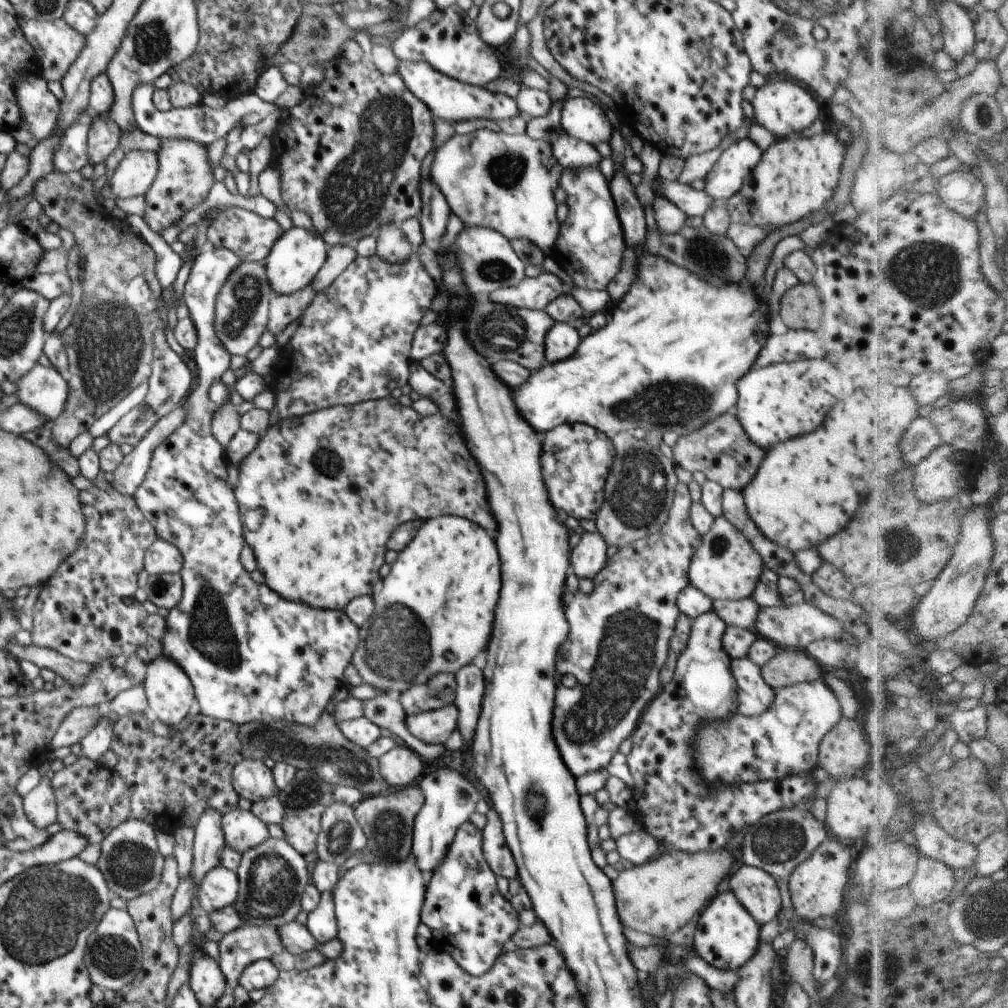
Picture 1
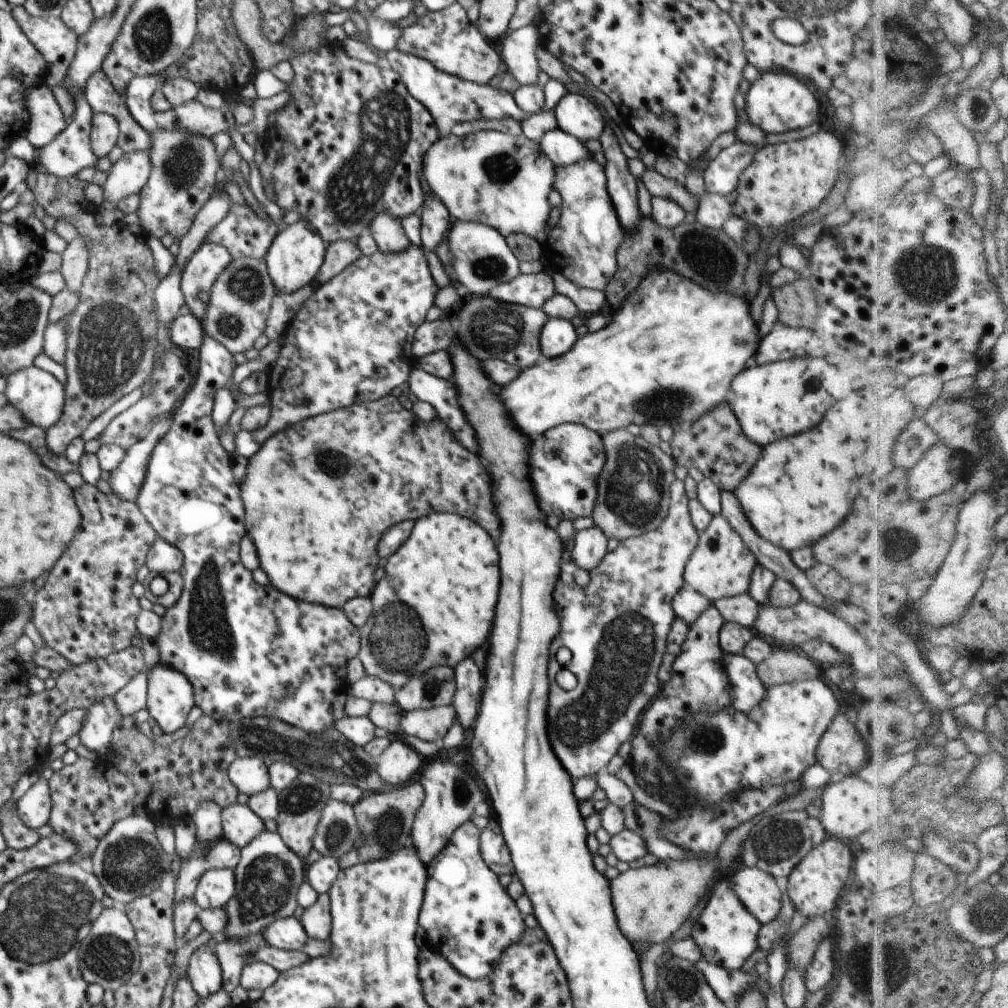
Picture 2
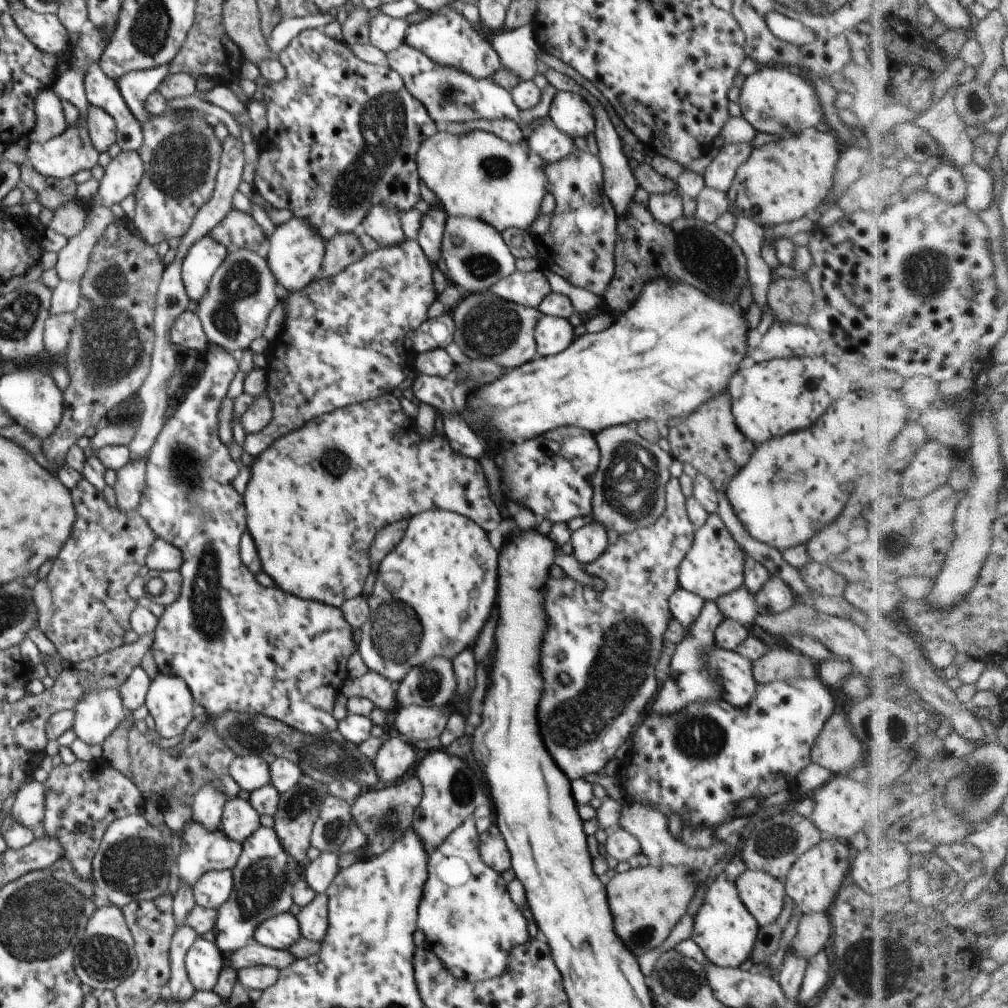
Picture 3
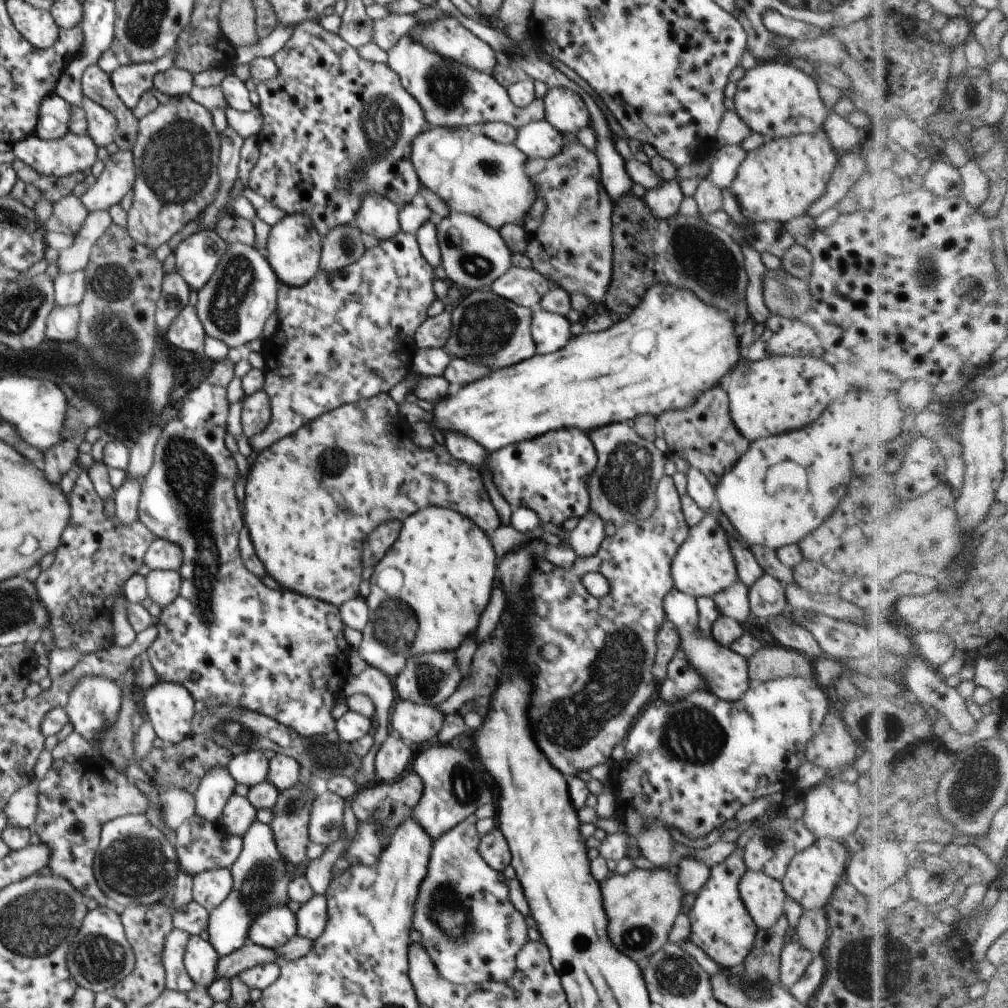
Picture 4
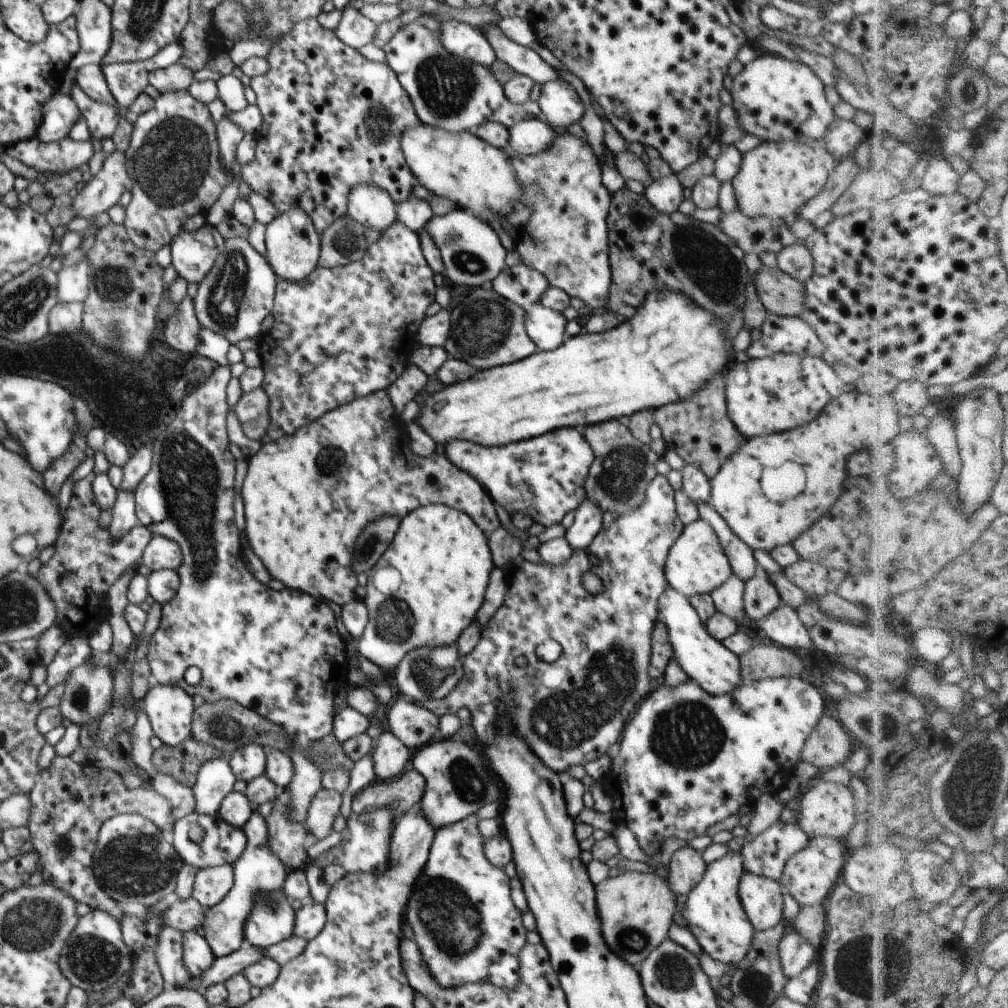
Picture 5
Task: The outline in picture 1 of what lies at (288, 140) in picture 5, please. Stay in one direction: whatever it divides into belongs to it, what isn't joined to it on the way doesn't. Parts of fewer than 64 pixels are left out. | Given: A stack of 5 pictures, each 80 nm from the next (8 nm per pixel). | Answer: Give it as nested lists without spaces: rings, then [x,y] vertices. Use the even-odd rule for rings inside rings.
[[[342,56],[337,57],[336,59],[332,61],[328,61],[327,63],[322,63],[325,67],[325,78],[323,81],[320,82],[320,84],[317,86],[317,88],[312,88],[312,92],[304,97],[301,100],[300,104],[297,104],[293,108],[289,108],[285,111],[285,114],[282,116],[282,119],[280,121],[279,127],[274,131],[274,134],[271,136],[272,144],[273,144],[273,158],[274,162],[273,164],[278,166],[279,171],[281,172],[281,195],[282,200],[284,201],[284,204],[288,207],[288,210],[291,211],[302,211],[308,214],[313,222],[313,228],[314,231],[317,232],[323,239],[326,244],[330,244],[330,246],[334,245],[351,245],[354,246],[354,243],[356,241],[359,241],[361,238],[364,238],[365,236],[374,236],[377,237],[379,235],[379,228],[382,225],[387,225],[388,223],[393,224],[399,224],[402,221],[414,218],[419,216],[421,213],[421,192],[420,192],[420,185],[421,185],[421,176],[420,176],[420,168],[422,168],[422,160],[432,152],[432,149],[434,148],[434,137],[435,137],[435,130],[433,125],[433,114],[431,113],[431,110],[422,102],[419,98],[416,98],[414,94],[412,94],[412,91],[404,84],[404,81],[402,80],[402,77],[396,73],[394,75],[385,75],[382,74],[378,68],[376,68],[376,65],[369,59],[365,58],[361,61],[358,61],[357,63],[349,63],[346,59],[344,59]]]

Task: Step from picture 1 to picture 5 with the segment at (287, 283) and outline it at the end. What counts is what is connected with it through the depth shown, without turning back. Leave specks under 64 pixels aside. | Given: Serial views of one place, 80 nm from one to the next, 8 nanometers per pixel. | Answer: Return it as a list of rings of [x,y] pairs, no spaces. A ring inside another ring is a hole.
[[[293,208],[283,213],[266,225],[265,232],[266,260],[272,270],[290,282],[304,280],[318,266],[321,251],[321,235],[315,229],[313,220],[301,208]]]

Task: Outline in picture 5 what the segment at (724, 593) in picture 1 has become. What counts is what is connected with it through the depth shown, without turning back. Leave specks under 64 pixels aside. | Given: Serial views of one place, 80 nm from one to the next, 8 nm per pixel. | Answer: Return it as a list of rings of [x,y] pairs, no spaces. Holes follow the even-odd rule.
[[[698,519],[689,525],[685,525],[680,538],[670,547],[666,562],[665,562],[665,575],[666,580],[670,587],[682,593],[684,596],[691,597],[694,595],[711,594],[711,592],[722,586],[732,575],[732,569],[727,557],[723,551],[717,534],[714,532],[712,526],[706,519]]]

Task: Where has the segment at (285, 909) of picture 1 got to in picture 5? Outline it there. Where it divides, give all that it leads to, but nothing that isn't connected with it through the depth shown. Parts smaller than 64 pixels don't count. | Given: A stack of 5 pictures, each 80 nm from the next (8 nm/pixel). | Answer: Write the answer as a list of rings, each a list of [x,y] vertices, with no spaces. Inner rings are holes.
[[[256,810],[243,826],[247,843],[245,851],[233,862],[233,885],[230,892],[216,905],[205,911],[203,928],[205,939],[216,958],[238,950],[245,942],[245,920],[259,899],[270,899],[271,892],[280,890],[285,883],[286,866],[269,847],[269,834],[265,818]]]

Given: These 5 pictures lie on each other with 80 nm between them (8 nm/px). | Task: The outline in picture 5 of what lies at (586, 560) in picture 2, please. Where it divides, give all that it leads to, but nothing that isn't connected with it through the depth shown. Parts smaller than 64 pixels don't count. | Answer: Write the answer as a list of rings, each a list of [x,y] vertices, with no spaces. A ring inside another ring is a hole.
[[[584,499],[574,511],[575,519],[565,532],[565,539],[574,551],[585,551],[603,529],[603,514],[591,499]]]

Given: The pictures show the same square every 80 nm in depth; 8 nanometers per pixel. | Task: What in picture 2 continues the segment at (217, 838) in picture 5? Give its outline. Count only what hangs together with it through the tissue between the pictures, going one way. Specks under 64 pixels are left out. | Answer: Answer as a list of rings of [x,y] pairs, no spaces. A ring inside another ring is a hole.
[[[220,838],[208,845],[195,843],[191,856],[181,865],[175,882],[175,904],[192,898],[200,877],[210,869],[232,869],[241,859],[241,848]]]

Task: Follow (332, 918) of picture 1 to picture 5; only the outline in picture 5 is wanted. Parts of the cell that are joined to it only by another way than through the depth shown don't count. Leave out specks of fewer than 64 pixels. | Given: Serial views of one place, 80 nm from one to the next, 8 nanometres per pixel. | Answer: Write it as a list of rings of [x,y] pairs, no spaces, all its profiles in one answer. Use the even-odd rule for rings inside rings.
[[[314,900],[304,902],[295,912],[293,934],[307,941],[316,938],[326,924],[327,914],[325,905]]]

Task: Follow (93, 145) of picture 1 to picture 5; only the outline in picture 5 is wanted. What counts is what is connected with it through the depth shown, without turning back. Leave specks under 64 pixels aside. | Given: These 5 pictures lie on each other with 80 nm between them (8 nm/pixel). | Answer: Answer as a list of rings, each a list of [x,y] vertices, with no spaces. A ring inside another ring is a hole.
[[[77,84],[73,85],[71,97],[85,116],[92,139],[111,138],[119,123],[119,110],[112,105],[92,100]]]

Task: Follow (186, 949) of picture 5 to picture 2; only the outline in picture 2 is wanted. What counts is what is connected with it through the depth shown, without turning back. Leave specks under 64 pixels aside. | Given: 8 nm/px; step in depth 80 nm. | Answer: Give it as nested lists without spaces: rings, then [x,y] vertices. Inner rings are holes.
[[[207,944],[200,946],[190,957],[186,977],[200,999],[211,997],[223,988],[218,957]]]

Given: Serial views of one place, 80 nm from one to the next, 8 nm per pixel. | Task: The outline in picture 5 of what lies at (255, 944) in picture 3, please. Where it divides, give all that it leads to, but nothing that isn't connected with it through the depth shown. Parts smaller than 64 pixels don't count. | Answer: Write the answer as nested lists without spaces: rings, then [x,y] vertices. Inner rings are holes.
[[[244,942],[242,946],[232,954],[216,958],[212,963],[212,966],[208,970],[205,970],[199,977],[191,976],[191,980],[186,988],[203,991],[211,984],[225,983],[232,975],[242,973],[244,969],[248,968],[251,964],[258,962],[262,957],[266,956],[263,956],[263,952],[258,947]]]

